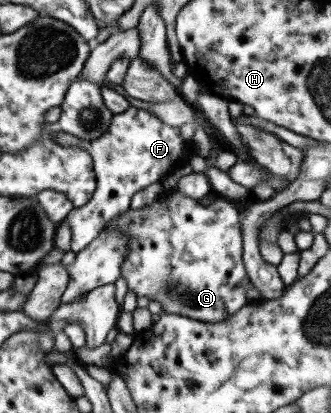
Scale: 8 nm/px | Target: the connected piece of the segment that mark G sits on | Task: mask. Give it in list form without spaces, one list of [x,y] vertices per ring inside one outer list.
[[[175,188],[170,191],[164,191],[164,193],[162,192],[155,201],[138,210],[132,211],[127,209],[125,213],[116,217],[116,220],[110,221],[110,224],[107,224],[100,232],[113,231],[114,229],[122,232],[122,234],[126,234],[126,255],[122,257],[122,263],[120,263],[120,276],[126,282],[127,289],[132,290],[135,297],[144,295],[148,301],[150,299],[158,301],[163,313],[181,315],[182,317],[194,318],[196,321],[210,321],[210,323],[214,323],[214,321],[222,321],[222,319],[230,317],[230,315],[234,315],[238,309],[246,304],[246,288],[249,287],[249,279],[241,260],[242,241],[241,230],[239,229],[239,213],[237,207],[229,199],[216,197],[210,204],[203,206],[197,200],[184,197]]]

